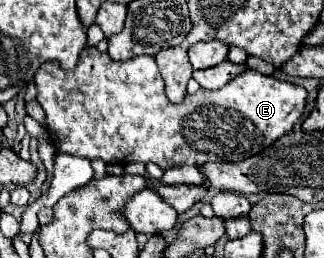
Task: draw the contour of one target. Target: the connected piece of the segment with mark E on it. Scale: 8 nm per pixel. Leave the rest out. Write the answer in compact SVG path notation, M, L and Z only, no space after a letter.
M86 47L80 55L80 61L78 61L78 67L72 69L72 71L66 71L62 67L58 67L56 61L48 61L48 63L42 63L42 67L36 71L36 77L34 77L34 85L36 85L36 101L42 105L44 113L46 113L46 125L48 125L48 133L50 133L50 139L54 143L54 147L60 151L60 153L70 153L70 155L78 155L78 157L84 157L84 159L102 159L106 163L132 163L132 161L138 161L138 163L156 163L160 165L162 169L170 169L170 167L176 167L176 165L202 165L202 163L208 163L208 161L240 161L240 159L248 159L256 153L260 153L262 149L266 149L268 145L272 145L276 139L292 133L294 125L298 123L298 119L302 117L304 113L304 107L306 107L306 97L308 97L308 91L300 85L294 85L290 81L280 81L272 75L262 75L258 71L244 71L242 75L238 75L236 79L232 79L230 83L226 83L222 89L216 89L216 91L208 91L208 89L198 89L194 95L188 95L188 105L172 105L168 101L168 97L164 95L164 83L162 83L162 77L160 77L160 71L158 71L158 65L154 61L154 57L134 57L134 59L128 59L124 63L116 63L112 61L106 53L98 53L96 47Z

